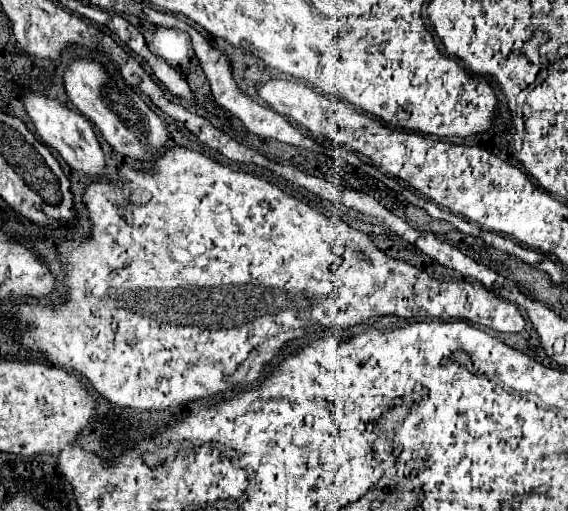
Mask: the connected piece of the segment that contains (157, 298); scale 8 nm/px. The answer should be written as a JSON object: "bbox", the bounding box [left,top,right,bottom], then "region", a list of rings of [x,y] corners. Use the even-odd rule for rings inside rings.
{"bbox":[16,148,524,410],"region":[[[170,148],[162,158],[156,160],[152,172],[142,172],[134,170],[128,164],[122,166],[120,170],[120,182],[96,182],[88,184],[84,192],[84,202],[90,212],[90,220],[94,224],[92,236],[88,242],[76,244],[76,242],[62,242],[58,244],[60,252],[60,262],[66,270],[66,286],[70,288],[70,298],[62,306],[42,306],[42,304],[18,304],[16,314],[22,322],[20,330],[20,344],[24,348],[36,348],[42,354],[48,356],[48,360],[54,366],[68,368],[68,370],[78,370],[80,374],[86,376],[86,380],[94,386],[96,392],[100,392],[106,400],[110,400],[116,406],[128,406],[128,408],[140,408],[140,410],[166,410],[172,406],[184,406],[192,400],[202,400],[202,398],[212,398],[220,392],[230,390],[230,376],[238,370],[238,366],[248,358],[250,360],[250,370],[248,370],[248,384],[258,380],[262,368],[270,364],[274,358],[280,356],[280,350],[284,348],[286,342],[302,338],[304,328],[308,326],[320,326],[328,328],[330,334],[336,338],[342,338],[348,328],[354,328],[358,324],[374,324],[382,316],[396,316],[404,320],[414,320],[422,318],[422,314],[428,310],[428,318],[434,320],[448,320],[448,318],[464,318],[472,324],[496,330],[496,332],[522,332],[524,330],[524,318],[518,310],[516,304],[492,294],[484,286],[474,286],[470,282],[460,282],[460,284],[446,284],[440,280],[430,278],[426,272],[418,270],[412,264],[406,264],[402,260],[390,258],[384,252],[380,252],[374,242],[344,224],[338,218],[326,218],[318,210],[314,210],[310,204],[300,202],[280,190],[278,186],[256,178],[252,174],[244,172],[234,172],[206,156],[194,150],[186,148]]]}

